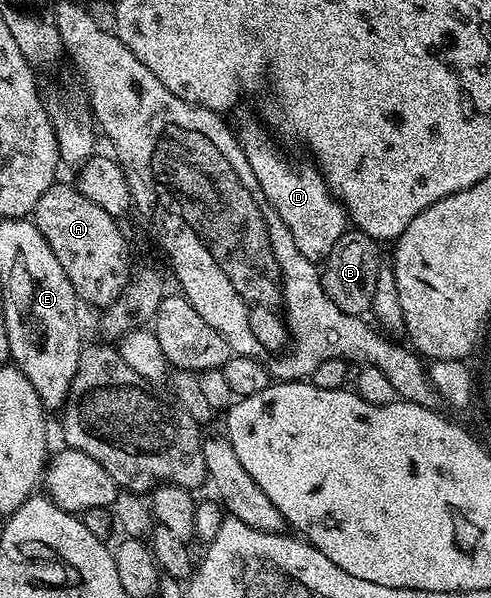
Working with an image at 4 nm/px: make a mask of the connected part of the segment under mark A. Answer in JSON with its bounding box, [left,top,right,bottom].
[32,181,132,309]

